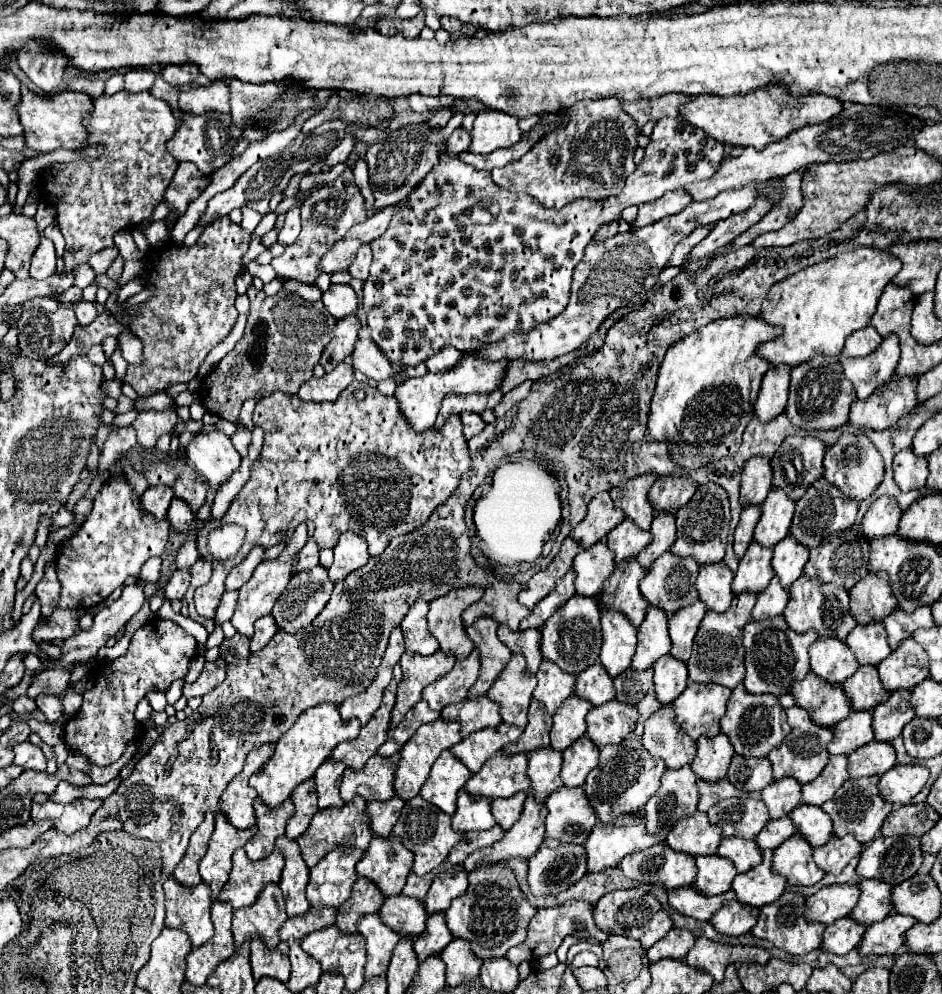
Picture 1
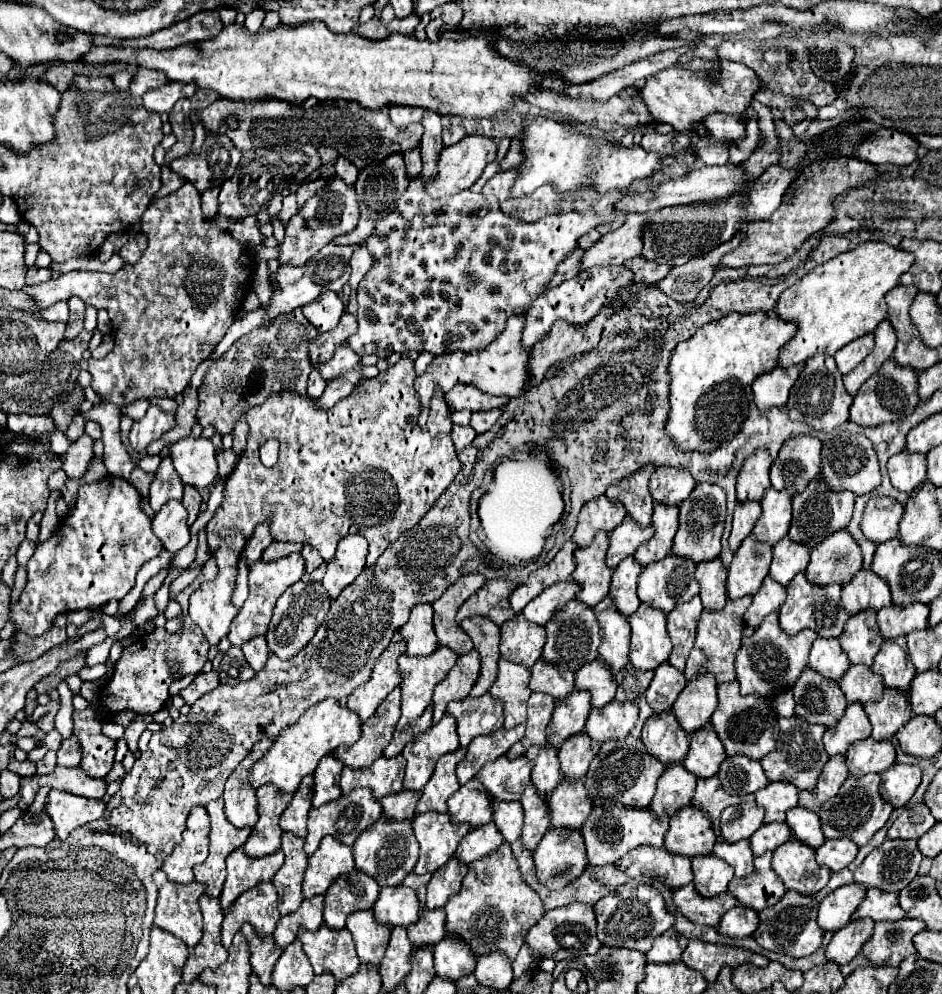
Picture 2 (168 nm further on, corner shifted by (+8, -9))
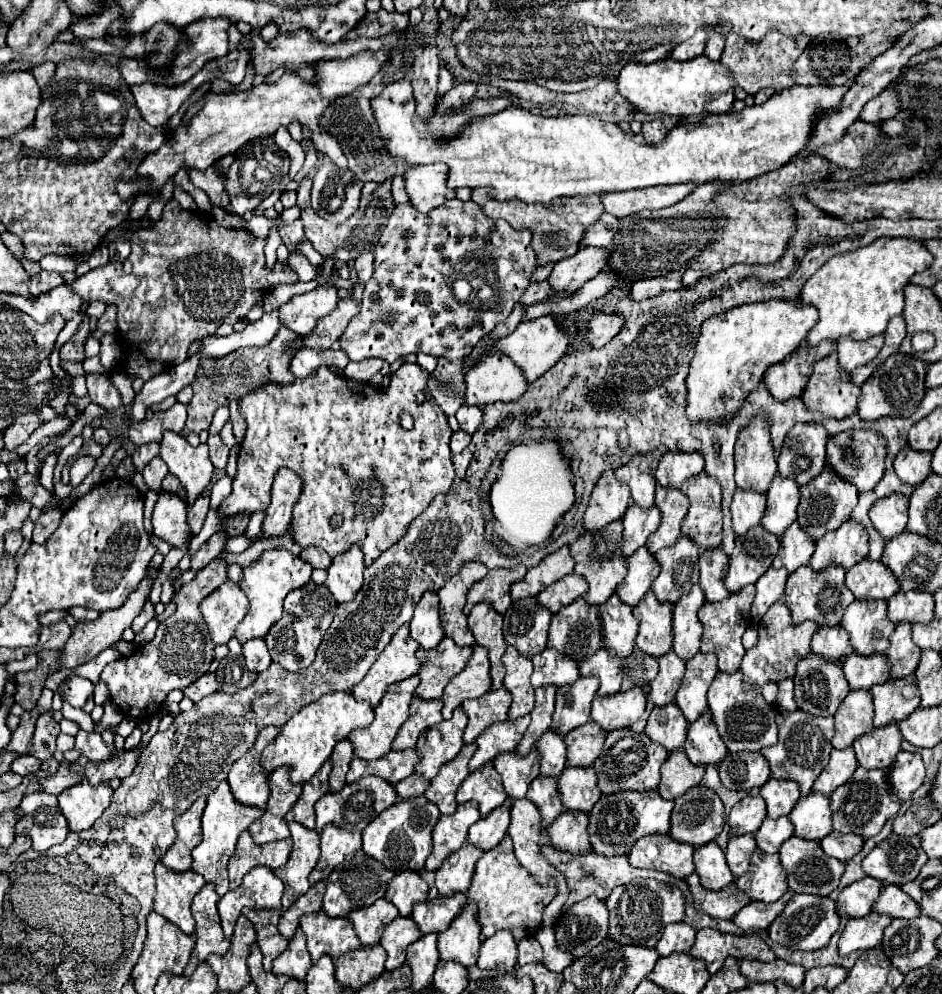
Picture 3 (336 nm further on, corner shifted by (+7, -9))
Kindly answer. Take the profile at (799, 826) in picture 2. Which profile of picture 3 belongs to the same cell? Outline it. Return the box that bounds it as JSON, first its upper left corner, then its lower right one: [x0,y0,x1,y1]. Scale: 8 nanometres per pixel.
[790,793,832,841]

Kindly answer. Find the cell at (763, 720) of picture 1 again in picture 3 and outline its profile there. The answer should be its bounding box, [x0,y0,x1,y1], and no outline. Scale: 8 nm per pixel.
[708,671,778,753]

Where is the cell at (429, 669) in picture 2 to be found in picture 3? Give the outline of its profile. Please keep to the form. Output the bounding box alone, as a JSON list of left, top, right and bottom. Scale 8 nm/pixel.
[416,637,472,701]

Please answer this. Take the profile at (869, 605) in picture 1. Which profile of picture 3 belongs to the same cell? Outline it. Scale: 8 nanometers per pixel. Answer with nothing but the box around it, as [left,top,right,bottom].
[846,559,898,599]

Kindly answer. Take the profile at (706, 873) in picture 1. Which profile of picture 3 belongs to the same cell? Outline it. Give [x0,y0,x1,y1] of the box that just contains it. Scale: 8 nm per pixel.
[694,841,734,891]

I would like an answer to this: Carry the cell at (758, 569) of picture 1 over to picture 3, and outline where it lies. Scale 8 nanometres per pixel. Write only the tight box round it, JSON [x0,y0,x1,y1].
[724,527,780,593]

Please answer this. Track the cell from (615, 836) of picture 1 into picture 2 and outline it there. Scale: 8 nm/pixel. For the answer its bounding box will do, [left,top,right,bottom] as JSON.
[581,803,669,865]

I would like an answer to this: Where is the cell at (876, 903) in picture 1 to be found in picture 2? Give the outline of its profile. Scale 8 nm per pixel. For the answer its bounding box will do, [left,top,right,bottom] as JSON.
[853,889,905,921]

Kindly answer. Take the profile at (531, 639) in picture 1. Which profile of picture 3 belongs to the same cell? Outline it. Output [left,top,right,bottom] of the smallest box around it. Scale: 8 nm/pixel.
[504,597,550,657]

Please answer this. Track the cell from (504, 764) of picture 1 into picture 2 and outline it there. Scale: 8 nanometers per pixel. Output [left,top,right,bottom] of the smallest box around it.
[475,755,533,801]

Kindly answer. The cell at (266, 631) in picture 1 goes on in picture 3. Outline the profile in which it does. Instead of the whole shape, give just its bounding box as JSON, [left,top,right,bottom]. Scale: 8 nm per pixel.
[242,639,272,673]

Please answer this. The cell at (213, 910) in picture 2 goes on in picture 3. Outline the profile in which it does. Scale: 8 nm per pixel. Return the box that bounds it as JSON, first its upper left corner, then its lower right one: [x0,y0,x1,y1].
[184,883,230,977]

